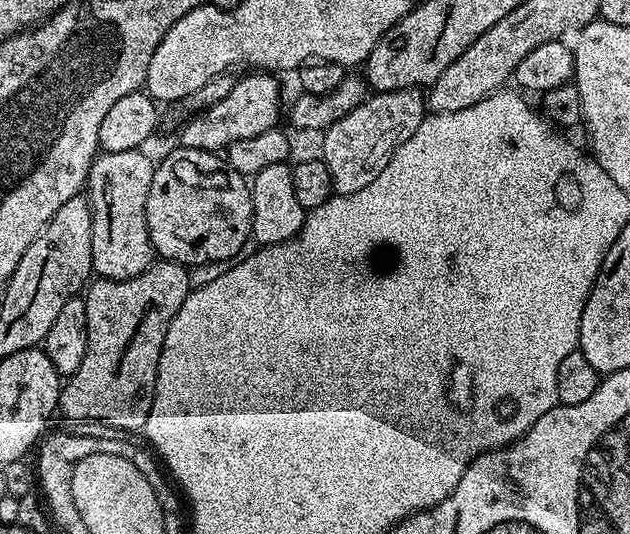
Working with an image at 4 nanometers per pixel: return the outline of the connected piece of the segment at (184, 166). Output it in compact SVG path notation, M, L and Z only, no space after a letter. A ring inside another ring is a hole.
M179 146L174 149L169 151L163 159L158 159L153 172L153 184L149 184L145 216L152 251L160 259L176 262L188 268L229 260L230 257L239 257L242 246L252 237L253 204L248 179L238 174L227 163L226 157L218 153L188 146Z

